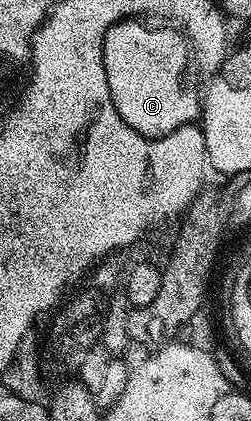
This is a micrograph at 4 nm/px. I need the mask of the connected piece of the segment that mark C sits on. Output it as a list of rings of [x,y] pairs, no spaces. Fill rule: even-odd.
[[[120,19],[106,29],[102,39],[104,75],[108,79],[110,94],[114,96],[114,104],[122,118],[141,136],[161,139],[167,133],[175,133],[177,129],[197,122],[200,117],[199,100],[194,100],[182,79],[190,49],[186,46],[185,39],[172,29],[157,29],[154,25],[130,20]]]

